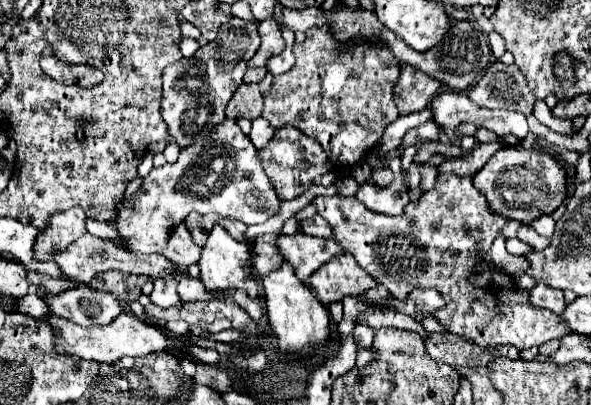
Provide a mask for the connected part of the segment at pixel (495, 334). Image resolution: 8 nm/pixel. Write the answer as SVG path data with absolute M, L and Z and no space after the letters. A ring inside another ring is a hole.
M439 174L437 186L421 196L419 202L407 204L401 216L381 216L369 212L355 196L341 198L317 196L313 204L331 226L341 248L357 260L357 264L383 284L391 296L405 300L413 286L437 288L447 306L437 310L435 318L453 334L469 336L483 348L511 344L517 350L541 346L547 340L561 338L569 328L557 314L529 304L527 290L515 286L513 276L477 262L475 256L487 252L507 222L503 216L489 212L485 196L471 184L471 176Z

